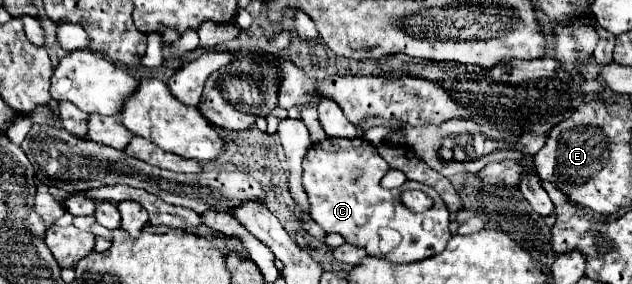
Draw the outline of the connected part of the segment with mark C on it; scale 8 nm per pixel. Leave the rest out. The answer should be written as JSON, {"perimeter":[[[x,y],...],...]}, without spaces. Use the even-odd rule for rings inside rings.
{"perimeter":[[[331,138],[331,140],[325,140],[323,144],[311,146],[307,150],[307,156],[303,158],[303,188],[309,196],[313,220],[325,232],[339,232],[349,244],[365,248],[367,254],[383,256],[397,264],[425,260],[425,258],[431,258],[431,256],[443,252],[443,248],[447,246],[447,242],[451,238],[451,232],[449,232],[449,210],[443,204],[443,200],[439,198],[439,194],[435,190],[431,190],[431,186],[425,186],[425,184],[413,182],[413,180],[407,180],[399,188],[385,190],[385,188],[381,188],[379,180],[387,174],[387,170],[389,170],[389,164],[379,156],[375,146],[371,142],[367,142],[365,138],[353,138],[353,140]],[[405,190],[423,190],[425,194],[429,194],[433,198],[433,208],[423,214],[411,212],[401,202],[401,194]]]}

